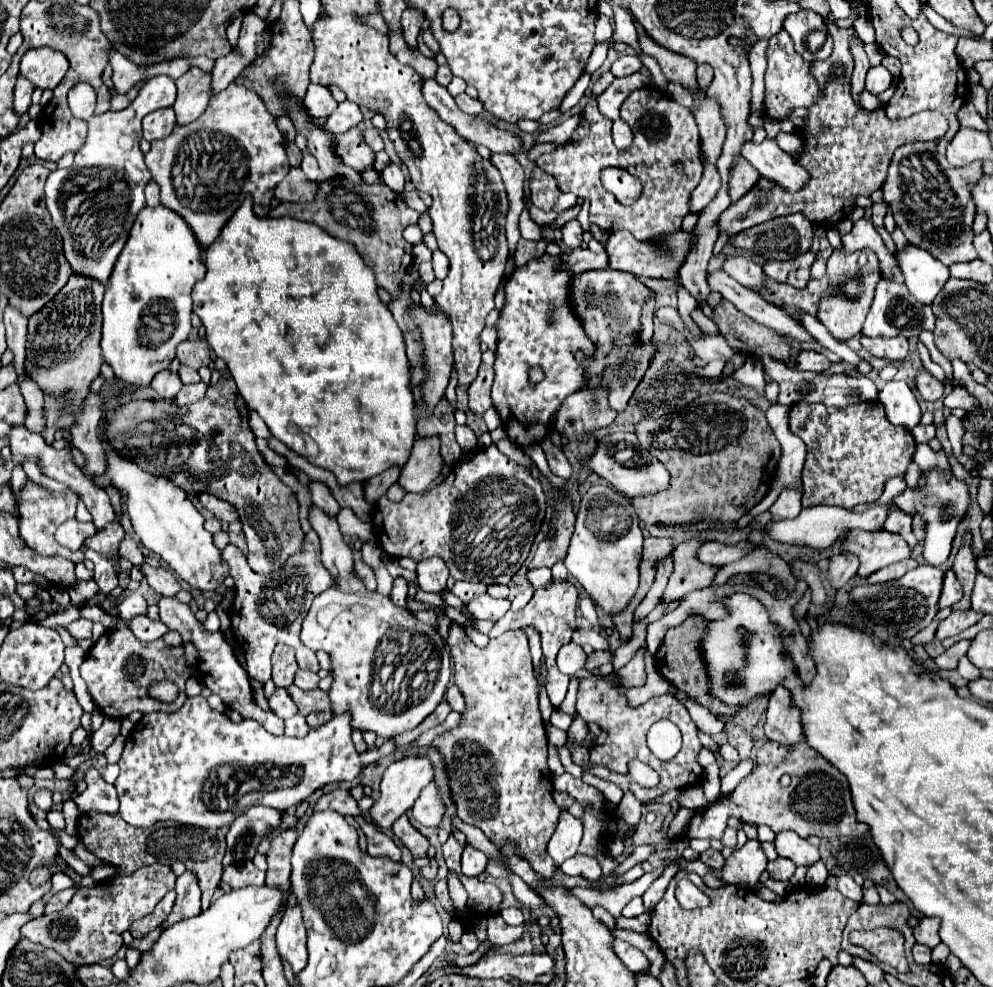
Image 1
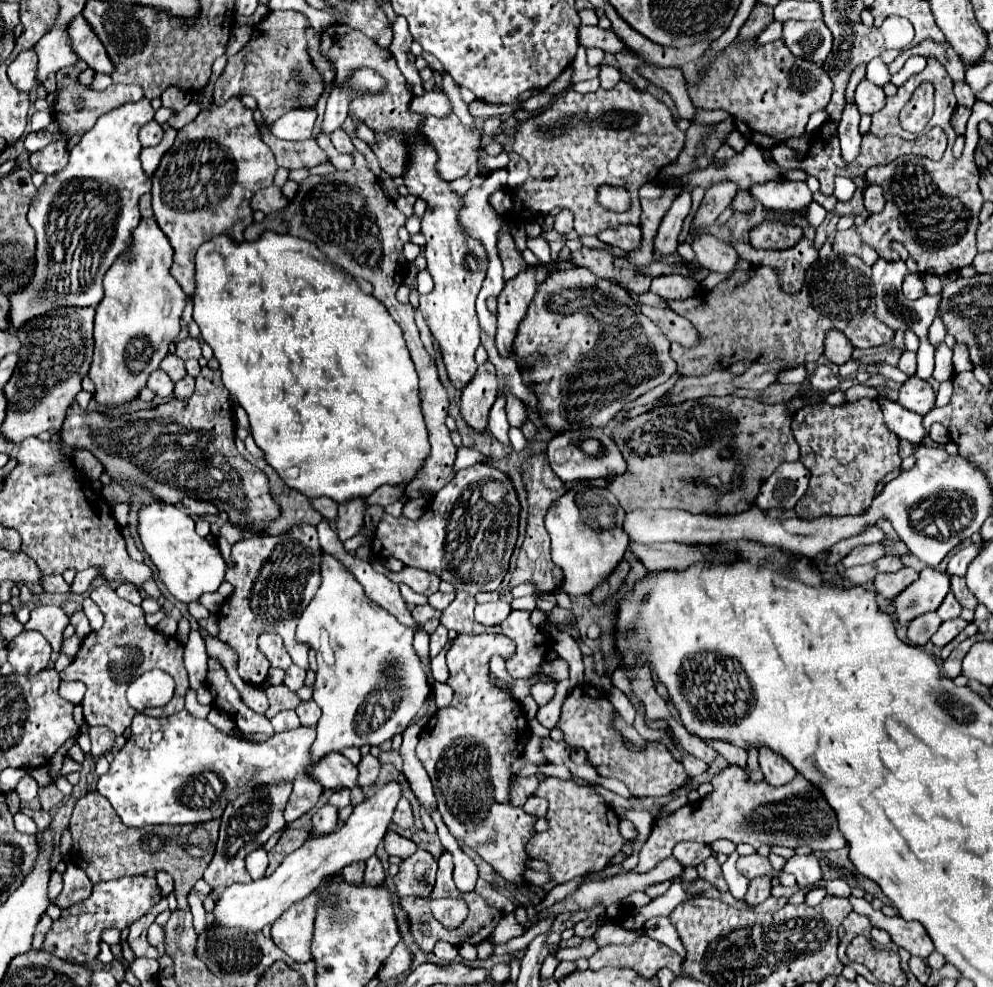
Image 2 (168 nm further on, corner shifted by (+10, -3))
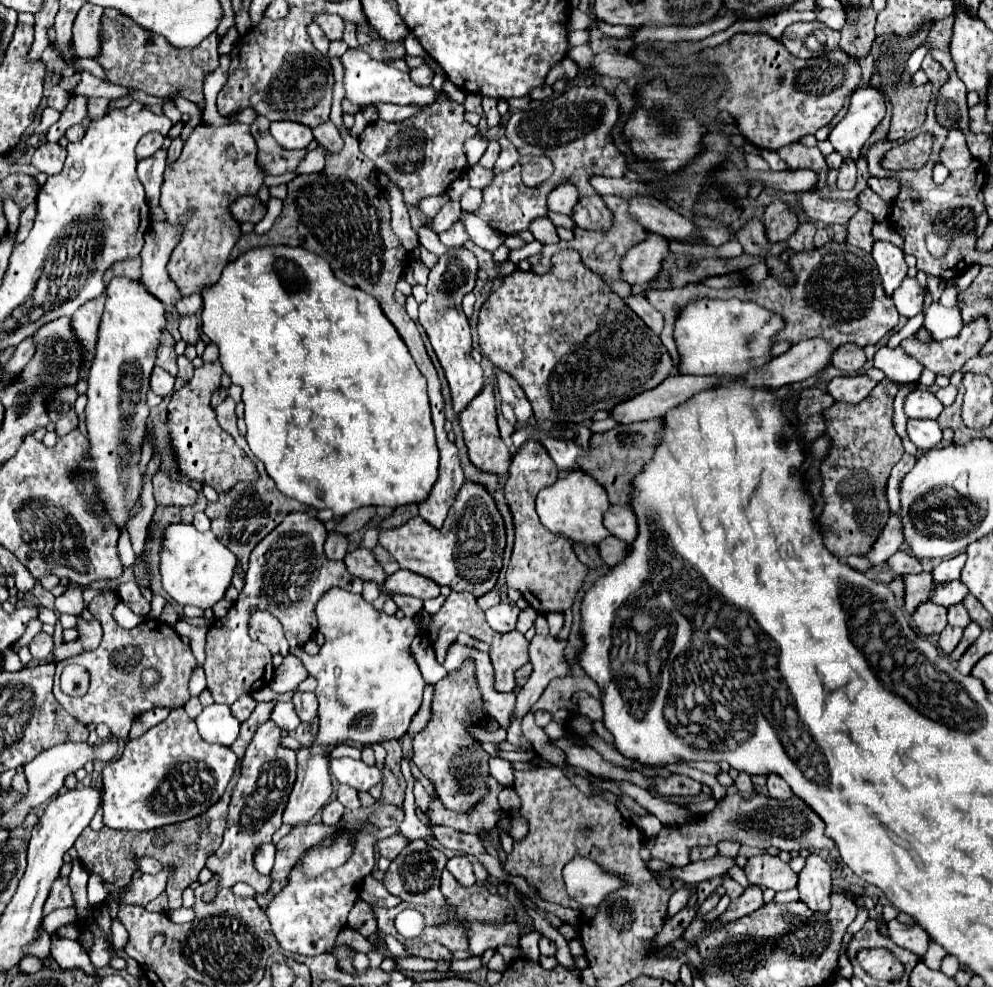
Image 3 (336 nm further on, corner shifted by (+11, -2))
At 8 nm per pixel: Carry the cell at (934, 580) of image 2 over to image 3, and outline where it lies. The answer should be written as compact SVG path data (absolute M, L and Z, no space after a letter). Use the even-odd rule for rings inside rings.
M954 580L948 584L938 584L936 592L932 596L932 602L950 608L954 604L960 604L966 598L966 594L968 594L968 588L960 580Z

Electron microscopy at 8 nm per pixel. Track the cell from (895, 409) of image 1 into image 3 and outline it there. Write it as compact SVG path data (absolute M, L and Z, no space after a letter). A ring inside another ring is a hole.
M908 420L908 436L920 450L932 450L942 440L942 430L936 420Z

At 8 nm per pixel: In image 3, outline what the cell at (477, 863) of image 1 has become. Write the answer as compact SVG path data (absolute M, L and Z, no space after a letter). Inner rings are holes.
M452 856L446 864L446 870L462 884L462 886L472 886L476 882L474 872L472 872L472 864L468 862L466 856Z

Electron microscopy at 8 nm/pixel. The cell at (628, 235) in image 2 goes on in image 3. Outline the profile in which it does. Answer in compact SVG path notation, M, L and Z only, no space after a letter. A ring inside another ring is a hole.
M598 194L582 196L576 202L576 206L572 208L570 218L580 228L600 230L600 228L608 228L608 224L612 224L612 214L608 212L606 204L602 204L602 198Z

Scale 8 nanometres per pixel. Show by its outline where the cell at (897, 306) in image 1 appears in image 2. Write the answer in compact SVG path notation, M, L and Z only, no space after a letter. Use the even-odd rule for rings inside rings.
M899 259L899 261L877 261L873 265L873 285L875 285L875 317L877 321L885 323L887 327L891 327L893 331L897 329L913 329L913 333L919 337L921 341L921 361L917 361L917 375L921 379L929 379L931 373L933 373L933 355L935 355L935 349L931 347L929 339L927 339L927 333L929 333L929 327L937 315L937 305L939 305L939 297L937 295L923 295L915 301L909 301L903 297L901 293L901 281L907 273L907 267L905 263Z

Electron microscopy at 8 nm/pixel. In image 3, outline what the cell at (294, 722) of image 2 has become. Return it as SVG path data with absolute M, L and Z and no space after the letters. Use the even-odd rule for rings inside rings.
M278 702L270 714L270 718L286 732L292 732L298 728L300 718L294 712L294 704L292 702Z

